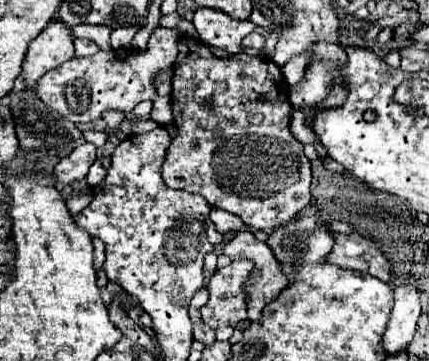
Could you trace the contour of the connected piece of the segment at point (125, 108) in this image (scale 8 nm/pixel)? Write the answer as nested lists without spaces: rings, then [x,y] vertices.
[[[155,28],[147,50],[127,50],[117,54],[115,50],[101,50],[95,56],[87,58],[71,58],[69,62],[61,64],[55,70],[49,70],[39,82],[37,82],[37,94],[41,100],[45,100],[47,106],[61,112],[67,120],[81,124],[91,122],[95,118],[101,118],[107,110],[117,110],[129,114],[139,102],[151,100],[153,102],[153,114],[151,118],[161,124],[169,124],[171,118],[171,102],[169,98],[161,98],[155,90],[155,76],[159,76],[163,70],[171,68],[179,54],[179,40],[181,32],[175,28]]]

